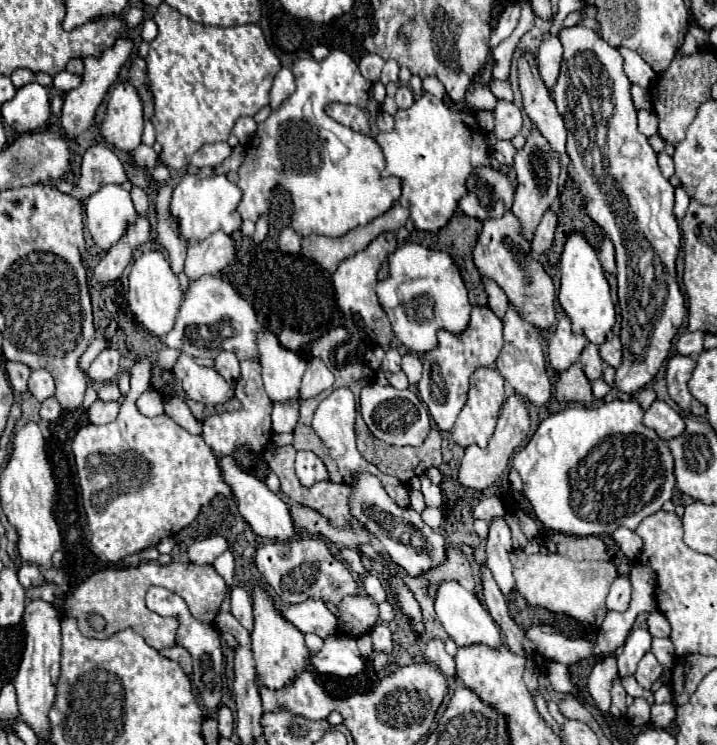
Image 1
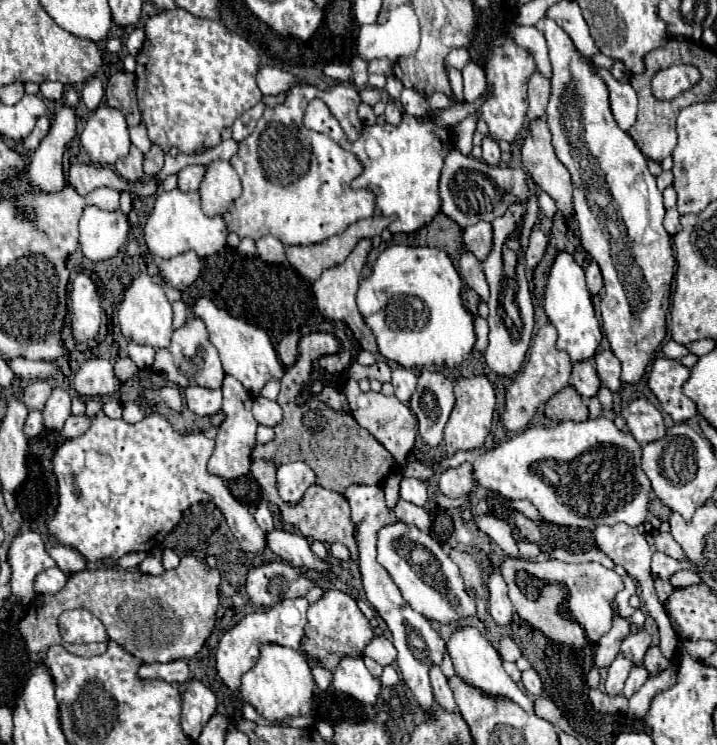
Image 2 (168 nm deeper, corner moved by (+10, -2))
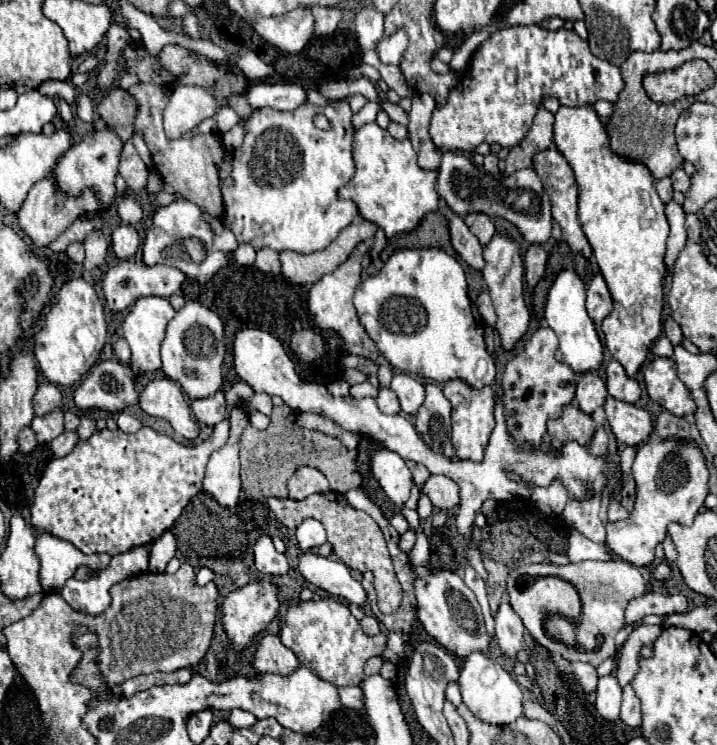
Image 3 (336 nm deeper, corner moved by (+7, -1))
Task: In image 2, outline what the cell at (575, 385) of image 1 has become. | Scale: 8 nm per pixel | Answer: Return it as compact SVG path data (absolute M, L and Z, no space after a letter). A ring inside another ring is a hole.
M565 386L555 396L549 398L545 406L545 416L551 420L581 422L587 418L587 406L573 386Z

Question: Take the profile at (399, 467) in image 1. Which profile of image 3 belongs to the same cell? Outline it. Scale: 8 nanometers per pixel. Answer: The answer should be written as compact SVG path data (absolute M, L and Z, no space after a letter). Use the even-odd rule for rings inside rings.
M288 405L274 407L270 417L272 423L264 431L248 425L240 437L240 477L242 493L248 501L266 501L268 497L286 499L286 483L290 475L304 465L320 469L328 477L332 491L336 493L346 493L350 489L360 487L362 477L356 471L356 449L348 451L334 437L298 427L294 423L296 413Z

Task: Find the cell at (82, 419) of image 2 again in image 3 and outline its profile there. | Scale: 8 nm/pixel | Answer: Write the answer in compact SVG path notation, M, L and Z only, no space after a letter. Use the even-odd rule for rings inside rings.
M66 431L66 433L62 433L60 437L56 437L56 439L50 443L50 451L52 451L54 457L60 459L60 457L66 457L66 455L74 449L76 443L78 443L78 435Z

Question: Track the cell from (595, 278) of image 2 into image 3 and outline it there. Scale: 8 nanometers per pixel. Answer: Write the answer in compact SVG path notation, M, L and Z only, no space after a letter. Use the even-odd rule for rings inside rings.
M594 275L594 279L588 285L588 299L586 299L586 311L596 327L610 315L612 311L612 297L606 287L606 281L602 275Z

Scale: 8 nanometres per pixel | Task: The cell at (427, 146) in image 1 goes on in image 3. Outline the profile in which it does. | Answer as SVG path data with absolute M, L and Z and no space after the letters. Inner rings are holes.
M368 123L354 133L352 155L356 173L342 189L338 189L338 197L354 201L358 213L366 221L382 227L386 237L412 231L426 213L438 209L438 193L434 187L438 171L424 171L418 167L416 151L408 139L396 141L386 129Z

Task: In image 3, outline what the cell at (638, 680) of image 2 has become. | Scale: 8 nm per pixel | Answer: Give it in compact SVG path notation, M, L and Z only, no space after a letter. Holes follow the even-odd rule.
M632 685L624 687L624 701L622 701L620 719L628 727L640 727L640 723L642 723L642 717L640 717L640 699L636 697L636 693L632 693Z

